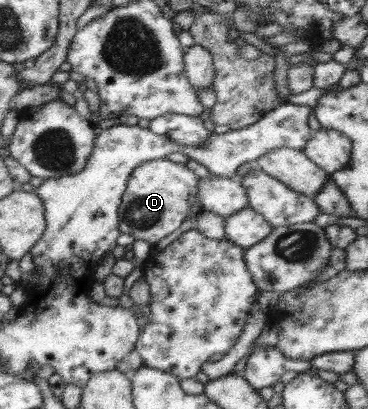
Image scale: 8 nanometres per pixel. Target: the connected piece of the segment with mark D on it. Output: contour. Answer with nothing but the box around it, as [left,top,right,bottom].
[118,158,202,245]

